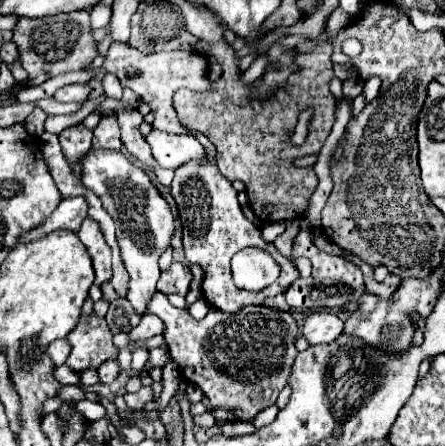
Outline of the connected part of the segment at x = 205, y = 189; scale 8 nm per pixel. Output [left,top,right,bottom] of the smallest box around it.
[172,160,300,312]

